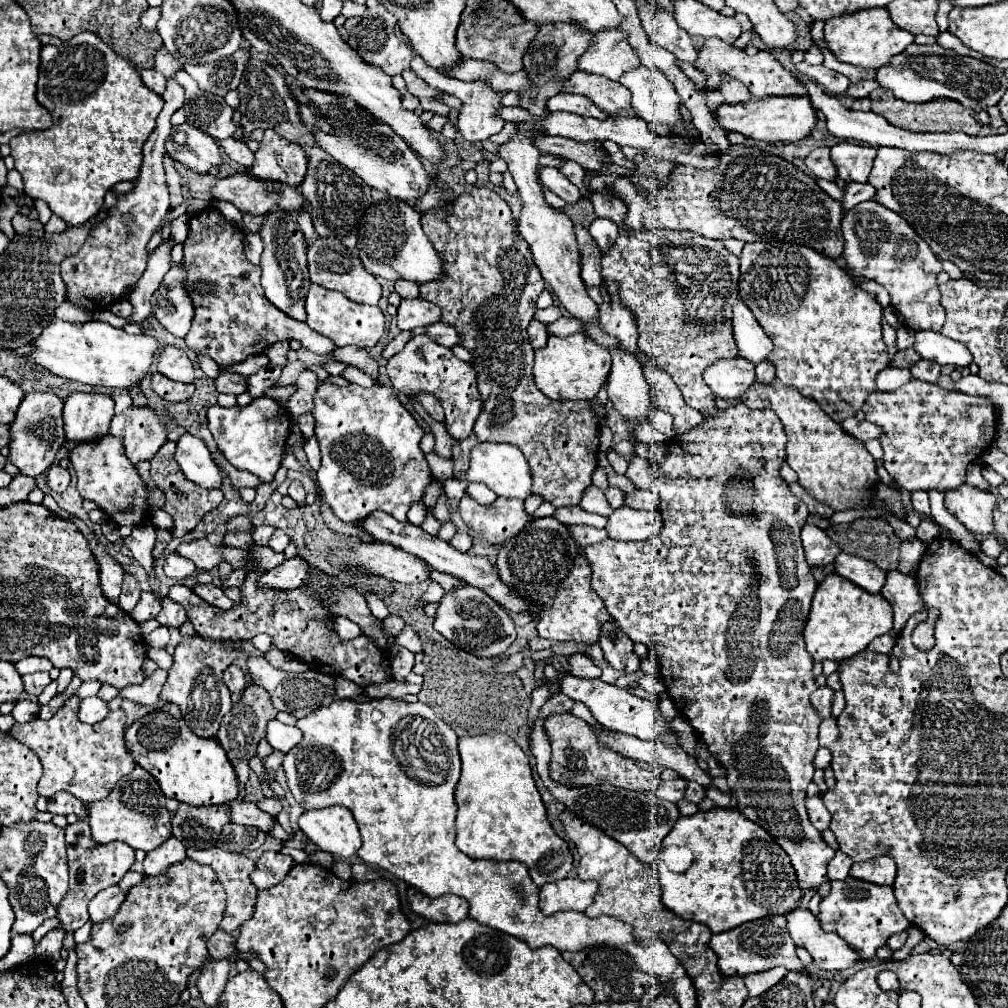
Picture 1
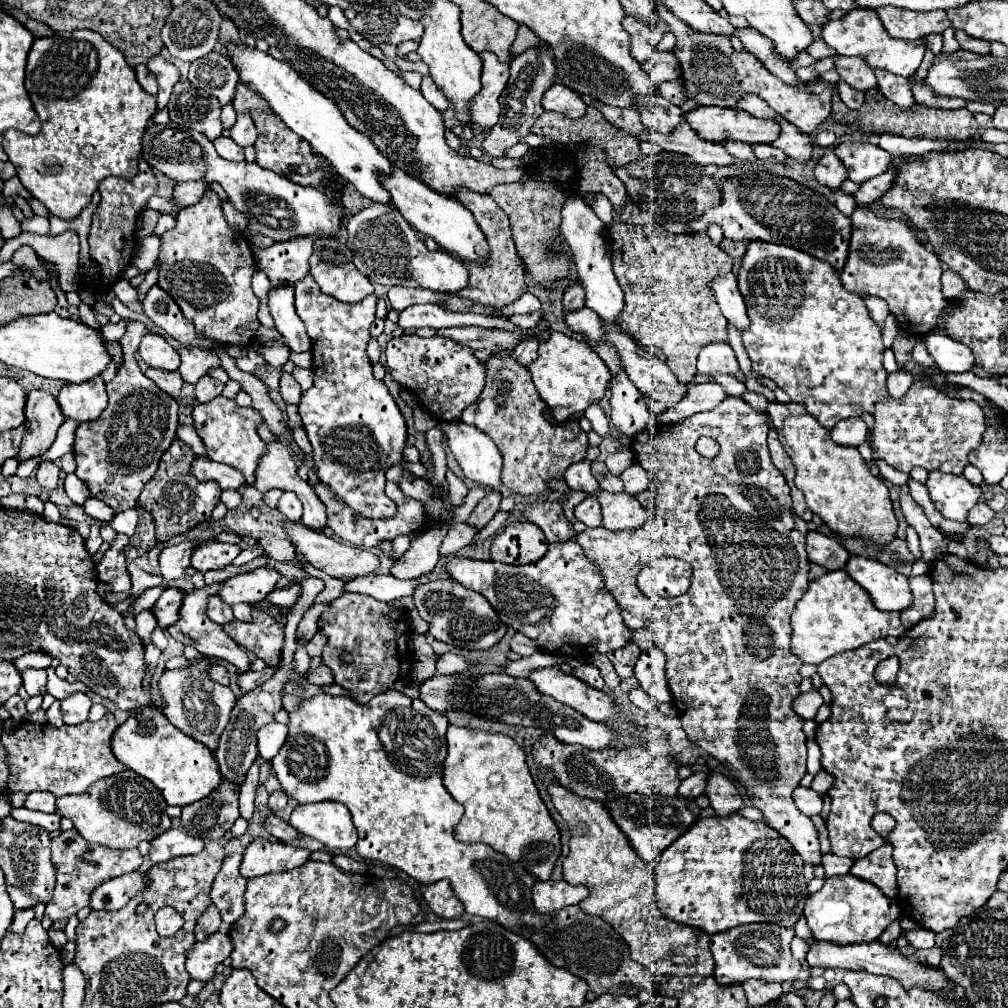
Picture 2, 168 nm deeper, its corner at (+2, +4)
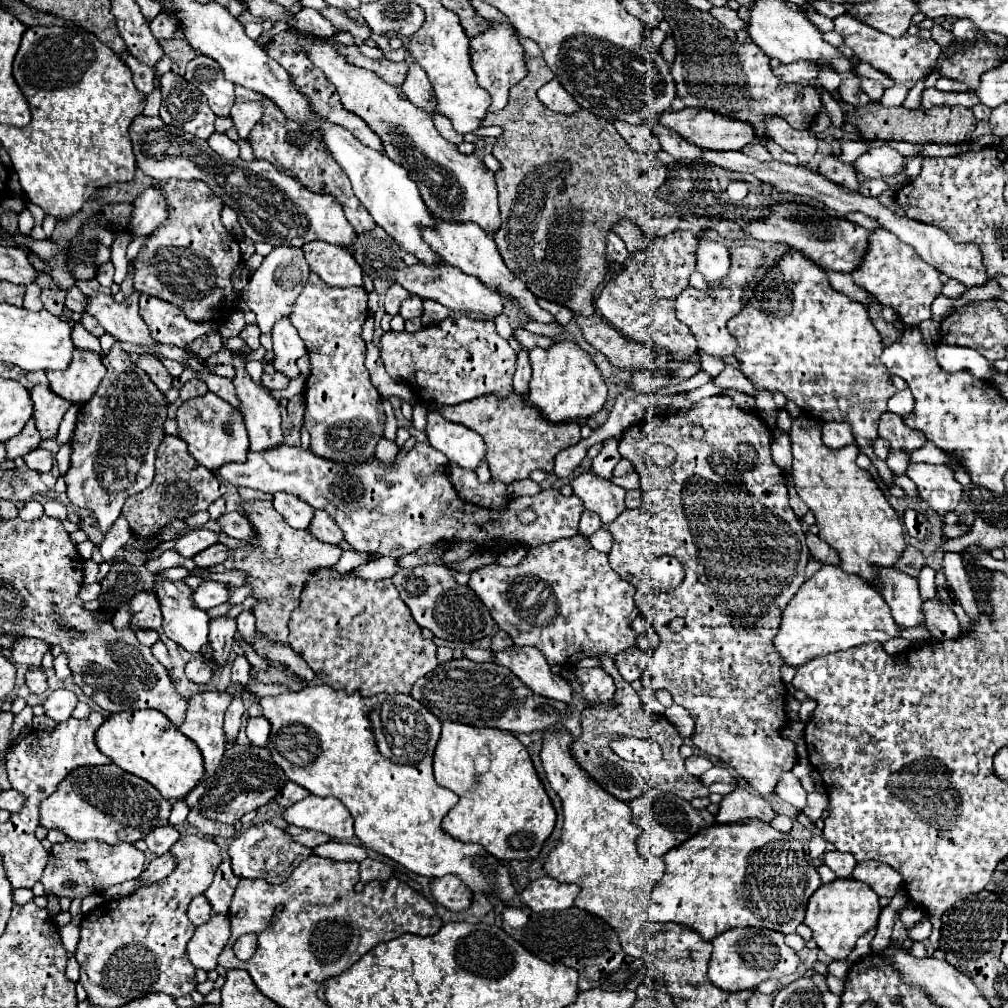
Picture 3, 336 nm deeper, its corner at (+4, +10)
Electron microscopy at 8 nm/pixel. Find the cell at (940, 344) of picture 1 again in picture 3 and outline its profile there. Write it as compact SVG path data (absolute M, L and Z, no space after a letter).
M936 344L936 356L938 356L938 364L946 372L966 370L982 380L990 380L990 376L994 374L994 370L990 368L990 362L986 358L982 358L982 354L978 354L976 350L970 350L970 348Z

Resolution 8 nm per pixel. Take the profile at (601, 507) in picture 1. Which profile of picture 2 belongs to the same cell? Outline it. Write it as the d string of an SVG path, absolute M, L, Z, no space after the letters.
M578 462L572 464L566 474L564 474L566 484L574 490L574 492L586 492L586 494L596 494L600 490L598 480L592 476L590 472L590 462Z

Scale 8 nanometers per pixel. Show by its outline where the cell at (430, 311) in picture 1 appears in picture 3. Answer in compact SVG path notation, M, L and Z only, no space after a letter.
M410 296L410 298L406 298L406 300L402 302L402 306L400 306L400 316L402 316L404 320L422 316L422 300L420 300L418 296Z

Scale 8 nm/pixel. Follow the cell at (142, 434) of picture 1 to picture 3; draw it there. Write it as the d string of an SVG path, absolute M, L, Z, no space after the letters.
M114 344L110 354L102 360L106 376L94 398L78 412L76 430L70 442L70 470L64 474L64 480L68 500L74 506L88 508L96 516L102 532L106 532L120 516L124 500L152 484L154 458L156 448L164 438L162 424L168 418L168 404L164 394L130 362L128 354L118 344Z

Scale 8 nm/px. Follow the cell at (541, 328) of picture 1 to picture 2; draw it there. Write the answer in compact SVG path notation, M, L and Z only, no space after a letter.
M528 336L524 340L520 340L520 344L514 348L514 356L522 366L528 366L530 362L536 360L538 356L538 338L536 336Z

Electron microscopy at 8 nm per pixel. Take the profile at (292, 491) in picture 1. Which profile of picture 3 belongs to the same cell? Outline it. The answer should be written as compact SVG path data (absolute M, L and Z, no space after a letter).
M274 494L274 508L296 530L306 530L314 518L314 508L310 508L306 502L300 502L292 494Z

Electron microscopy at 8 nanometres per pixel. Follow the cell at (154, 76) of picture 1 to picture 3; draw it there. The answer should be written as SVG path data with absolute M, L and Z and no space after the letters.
M126 54L124 56L126 66L132 70L132 78L136 88L142 94L150 94L154 90L154 70L150 70L150 66L144 66L144 62L138 62L134 56Z

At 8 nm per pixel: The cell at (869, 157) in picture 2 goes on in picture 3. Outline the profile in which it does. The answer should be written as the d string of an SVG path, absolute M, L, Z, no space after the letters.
M878 146L864 152L854 162L854 166L866 178L888 178L898 174L898 170L902 170L904 156L890 146Z

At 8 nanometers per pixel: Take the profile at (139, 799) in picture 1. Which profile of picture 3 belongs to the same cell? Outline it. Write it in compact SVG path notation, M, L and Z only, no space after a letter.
M106 764L106 766L80 766L78 770L72 770L54 790L50 798L46 798L40 806L40 826L46 830L60 830L64 832L70 840L102 840L108 844L118 844L128 842L134 844L136 840L144 838L150 830L156 826L166 826L168 816L172 810L172 802L162 798L160 792L148 784L146 780L124 772L116 764Z

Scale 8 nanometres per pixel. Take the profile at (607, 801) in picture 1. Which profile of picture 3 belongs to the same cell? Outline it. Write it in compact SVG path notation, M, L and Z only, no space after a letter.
M652 788L642 796L638 796L636 800L632 800L630 810L632 810L632 822L640 828L638 850L644 858L662 858L668 850L680 846L682 842L698 834L698 830L716 824L716 818L708 810L696 810L690 806L688 800L658 788Z

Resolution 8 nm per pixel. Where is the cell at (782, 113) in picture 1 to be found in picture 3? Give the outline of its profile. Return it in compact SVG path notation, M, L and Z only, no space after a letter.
M684 108L680 112L664 112L664 114L660 114L658 122L662 126L678 132L690 144L704 148L704 150L742 150L746 144L756 140L754 130L746 122L724 118L720 114L712 114L710 110L704 110L704 108Z

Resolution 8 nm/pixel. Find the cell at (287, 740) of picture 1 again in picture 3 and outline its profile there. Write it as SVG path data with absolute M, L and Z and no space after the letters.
M260 716L260 718L248 718L246 736L250 738L252 744L256 744L256 746L266 746L268 734L270 734L270 722L268 722L264 716Z

